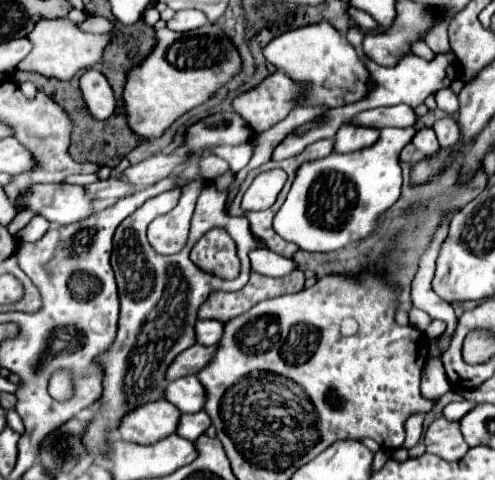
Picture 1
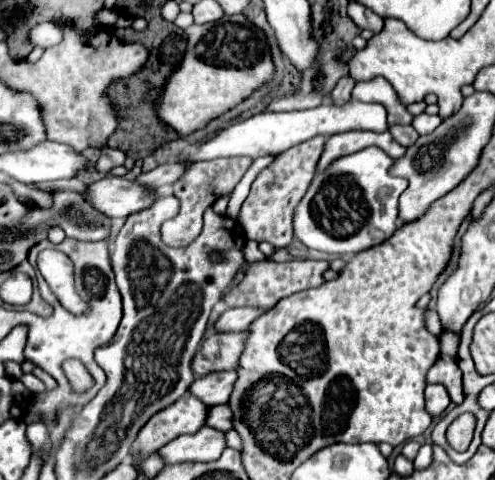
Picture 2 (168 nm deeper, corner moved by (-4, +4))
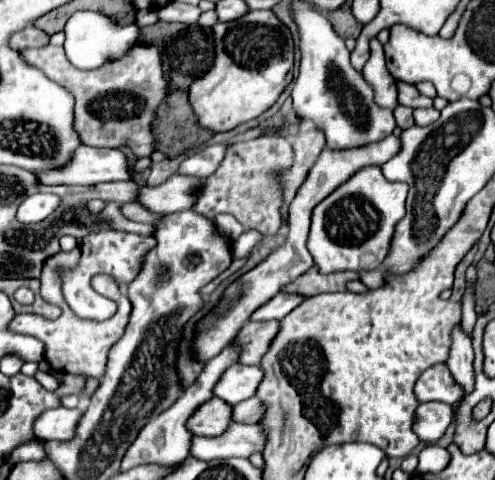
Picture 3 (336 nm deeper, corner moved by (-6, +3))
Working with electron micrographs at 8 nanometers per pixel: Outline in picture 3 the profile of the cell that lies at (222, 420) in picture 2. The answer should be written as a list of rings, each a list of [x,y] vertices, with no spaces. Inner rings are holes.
[[[249,398],[249,400],[233,406],[233,420],[235,422],[255,424],[255,422],[263,420],[263,414],[265,414],[265,408],[263,408],[263,402],[259,402],[259,398]]]

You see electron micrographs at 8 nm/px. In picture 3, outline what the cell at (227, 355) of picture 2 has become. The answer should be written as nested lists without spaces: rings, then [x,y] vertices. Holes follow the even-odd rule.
[[[279,320],[271,322],[249,322],[239,332],[239,344],[243,344],[241,362],[243,364],[259,364],[263,358],[263,352],[267,352],[267,346],[271,346],[271,338],[279,332]]]

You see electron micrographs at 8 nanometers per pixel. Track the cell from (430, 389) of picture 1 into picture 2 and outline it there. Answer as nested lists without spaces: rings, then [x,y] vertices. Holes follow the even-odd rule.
[[[427,385],[425,389],[425,405],[427,405],[427,411],[435,417],[439,413],[443,413],[449,405],[449,393],[445,393],[445,387],[443,385]]]

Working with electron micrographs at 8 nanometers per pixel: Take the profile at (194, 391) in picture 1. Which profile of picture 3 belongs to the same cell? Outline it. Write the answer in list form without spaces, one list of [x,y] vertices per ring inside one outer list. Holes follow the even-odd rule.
[[[231,366],[215,386],[215,396],[223,398],[229,404],[243,402],[255,396],[259,382],[263,382],[263,368],[261,366]]]

